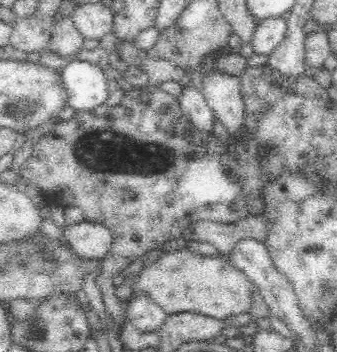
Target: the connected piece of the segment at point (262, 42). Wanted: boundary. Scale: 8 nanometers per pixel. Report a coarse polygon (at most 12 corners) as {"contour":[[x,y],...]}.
{"contour":[[282,16],[257,21],[253,53],[272,53],[288,22]]}

